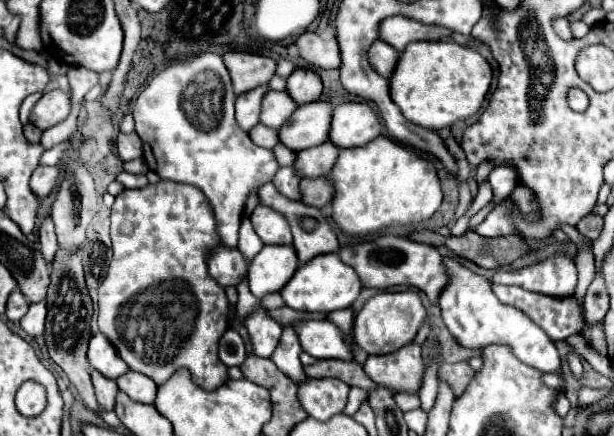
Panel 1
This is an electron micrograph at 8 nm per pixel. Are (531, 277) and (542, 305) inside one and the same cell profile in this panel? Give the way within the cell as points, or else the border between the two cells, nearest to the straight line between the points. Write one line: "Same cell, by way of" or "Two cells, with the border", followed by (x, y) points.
Two cells, with the border (491, 284), (505, 286), (520, 286), (521, 288), (525, 288), (525, 290), (530, 290), (531, 292), (548, 294), (551, 296), (574, 295)

